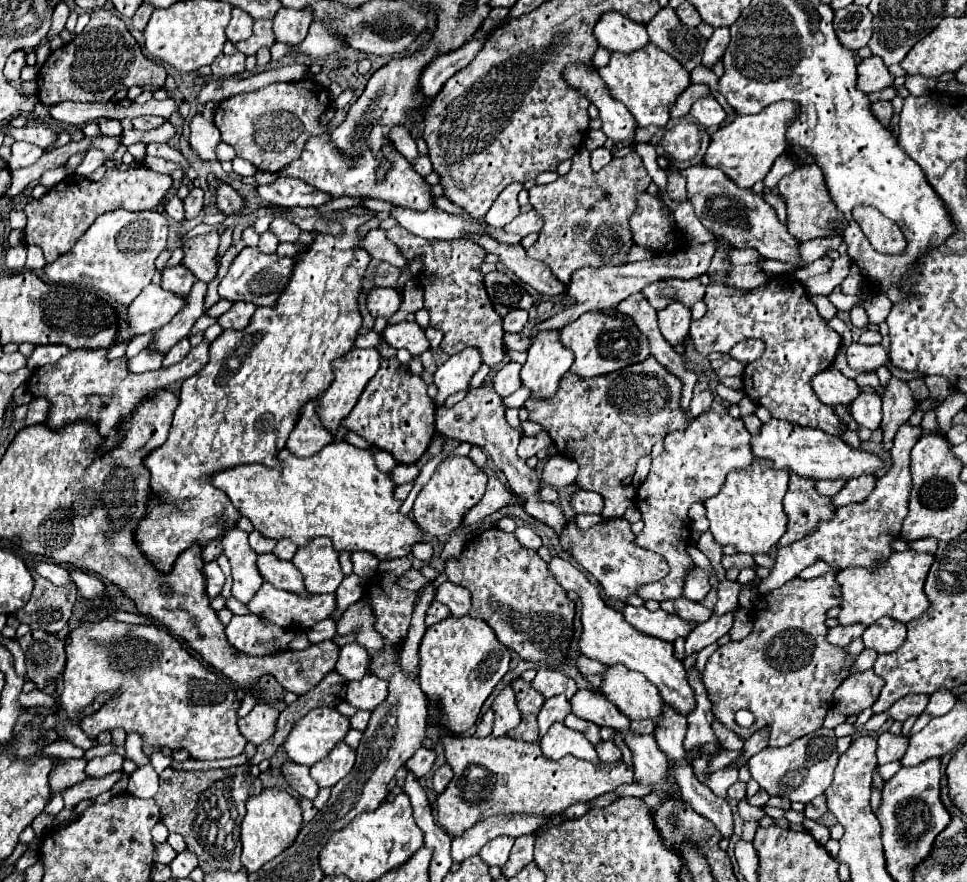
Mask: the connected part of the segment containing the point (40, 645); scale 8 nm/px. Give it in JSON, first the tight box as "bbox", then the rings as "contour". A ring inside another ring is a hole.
{"bbox":[16,629,66,691],"contour":[[[42,629],[28,631],[24,637],[16,639],[26,655],[26,675],[36,683],[40,691],[54,691],[54,679],[64,671],[66,655],[64,641],[54,633],[46,633]],[[52,679],[52,685],[48,681]]]}

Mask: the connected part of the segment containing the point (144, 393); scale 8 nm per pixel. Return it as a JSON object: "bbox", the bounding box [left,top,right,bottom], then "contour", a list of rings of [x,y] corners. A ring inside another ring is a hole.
{"bbox":[28,341,210,447],"contour":[[[202,341],[200,345],[192,347],[190,353],[176,365],[168,369],[146,371],[140,375],[128,371],[126,359],[114,359],[114,361],[106,359],[106,353],[108,353],[106,349],[104,351],[74,349],[60,361],[36,369],[32,377],[28,379],[28,391],[34,397],[46,397],[52,403],[48,419],[46,419],[46,423],[52,429],[58,429],[78,419],[92,421],[98,425],[98,431],[106,437],[106,445],[114,447],[122,439],[122,431],[118,429],[118,423],[124,421],[134,411],[134,407],[144,397],[148,397],[148,393],[154,393],[156,389],[168,387],[170,383],[176,383],[194,375],[202,365],[208,363],[208,349],[210,349],[208,341]]]}

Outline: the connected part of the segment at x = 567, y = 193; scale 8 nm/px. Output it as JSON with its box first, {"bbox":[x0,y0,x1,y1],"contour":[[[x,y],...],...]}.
{"bbox":[528,147,652,285],"contour":[[[584,147],[578,149],[578,153],[572,157],[572,161],[574,161],[574,163],[572,163],[572,169],[570,169],[564,177],[558,177],[558,179],[556,179],[554,183],[550,183],[550,185],[534,185],[534,187],[530,189],[530,203],[532,203],[532,207],[536,209],[536,213],[540,213],[540,215],[544,217],[544,229],[540,231],[538,241],[528,249],[528,255],[530,255],[532,259],[538,259],[538,261],[546,263],[546,265],[552,269],[552,273],[554,273],[564,285],[570,283],[570,275],[572,275],[576,269],[580,269],[580,267],[586,267],[586,265],[590,265],[590,267],[602,267],[602,265],[622,265],[622,263],[624,263],[626,253],[628,253],[628,249],[632,247],[632,237],[630,237],[628,219],[630,219],[632,213],[636,211],[636,193],[646,191],[648,183],[652,181],[650,175],[646,173],[644,165],[642,165],[642,159],[640,159],[636,153],[628,153],[628,155],[624,155],[624,157],[614,157],[602,171],[592,171],[592,167],[590,167],[590,151],[584,149]]]}

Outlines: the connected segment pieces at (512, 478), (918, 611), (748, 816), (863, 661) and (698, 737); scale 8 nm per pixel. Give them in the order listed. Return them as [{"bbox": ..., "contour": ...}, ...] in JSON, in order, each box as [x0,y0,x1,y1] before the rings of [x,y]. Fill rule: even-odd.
[{"bbox":[436,383,568,535],"contour":[[[484,383],[484,385],[476,387],[476,389],[470,389],[466,393],[466,397],[460,403],[452,405],[452,407],[446,407],[446,405],[438,407],[436,409],[436,431],[440,435],[448,437],[448,439],[456,439],[456,441],[462,441],[462,443],[466,441],[470,445],[476,445],[476,447],[484,449],[490,455],[490,459],[494,461],[494,465],[506,475],[512,493],[518,495],[518,497],[522,497],[524,511],[530,517],[534,517],[534,519],[546,523],[548,527],[552,527],[558,535],[562,533],[562,527],[566,527],[568,521],[566,521],[560,505],[546,503],[546,501],[540,499],[540,495],[538,495],[538,491],[540,491],[538,473],[534,469],[530,469],[526,465],[526,461],[516,455],[516,447],[520,443],[522,433],[516,431],[516,429],[512,429],[508,425],[508,421],[504,417],[502,397],[494,391],[492,383]]]},{"bbox":[836,549,934,625],"contour":[[[908,549],[904,553],[892,553],[890,557],[882,559],[876,571],[870,571],[864,567],[852,567],[852,569],[840,571],[836,575],[836,581],[842,591],[838,621],[842,625],[848,625],[848,623],[872,625],[884,615],[902,623],[918,619],[930,607],[928,597],[924,593],[924,581],[932,561],[934,557],[930,553],[916,553]]]},{"bbox":[738,799,764,821],"contour":[[[744,799],[738,803],[738,815],[744,819],[744,821],[760,821],[764,817],[764,811],[762,809],[756,809],[752,805],[748,805]]]},{"bbox":[850,649,878,673],"contour":[[[864,649],[864,651],[856,657],[854,667],[852,667],[850,671],[852,671],[852,673],[862,673],[862,671],[866,671],[866,669],[872,669],[876,657],[878,657],[878,653],[876,653],[874,649]]]},{"bbox":[684,667,716,749],"contour":[[[690,667],[686,671],[686,675],[690,679],[690,685],[694,687],[696,707],[688,715],[688,733],[686,733],[686,739],[684,739],[684,747],[692,749],[692,747],[698,747],[698,745],[704,745],[704,743],[716,743],[716,735],[714,735],[714,731],[710,727],[710,723],[714,721],[712,703],[710,703],[710,699],[706,695],[706,689],[702,685],[698,669]]]}]

